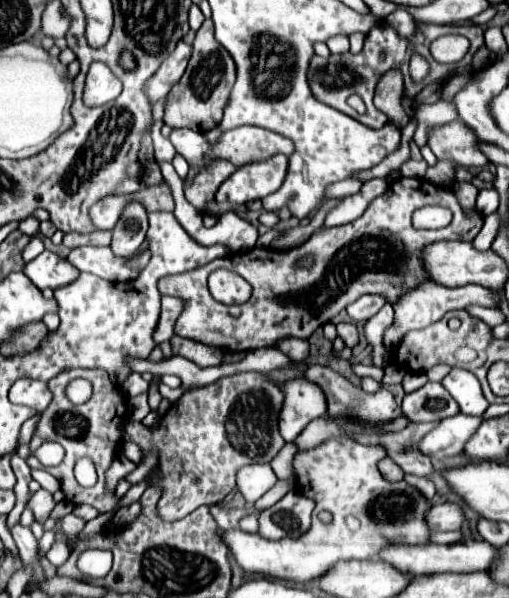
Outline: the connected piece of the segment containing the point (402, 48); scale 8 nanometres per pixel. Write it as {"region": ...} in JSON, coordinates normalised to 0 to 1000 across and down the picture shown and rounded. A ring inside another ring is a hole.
{"region":[[[821,37],[821,54],[817,54],[809,64],[802,64],[802,67],[786,64],[770,43],[750,40],[750,43],[739,43],[735,50],[723,54],[719,70],[715,70],[715,84],[711,84],[707,90],[688,90],[688,87],[684,87],[684,90],[648,90],[644,97],[633,97],[633,94],[621,94],[621,90],[617,90],[613,100],[609,100],[609,110],[605,110],[605,140],[609,140],[609,151],[613,151],[613,157],[617,157],[621,167],[629,167],[633,174],[652,177],[652,181],[660,181],[660,184],[668,184],[668,187],[676,187],[676,191],[684,191],[684,194],[688,194],[692,181],[680,174],[680,164],[684,164],[688,157],[703,157],[703,161],[715,167],[715,174],[719,174],[719,191],[703,191],[703,187],[699,187],[699,194],[703,194],[699,201],[711,204],[711,207],[719,207],[719,211],[727,211],[727,214],[747,214],[747,211],[754,211],[754,207],[762,204],[762,197],[758,197],[750,187],[743,187],[743,184],[735,181],[731,161],[735,161],[735,147],[739,147],[743,130],[747,130],[758,117],[782,110],[782,114],[790,117],[790,124],[794,124],[798,157],[813,164],[813,161],[825,154],[825,144],[833,144],[837,137],[868,137],[868,134],[876,134],[876,127],[880,127],[888,117],[896,117],[900,110],[923,107],[931,87],[935,87],[947,74],[951,74],[951,50],[947,50],[943,43],[927,43],[927,40],[916,40],[916,43],[861,43],[861,40],[833,40],[833,37]],[[872,57],[904,57],[904,60],[916,60],[916,64],[923,67],[923,84],[916,87],[916,94],[912,94],[900,107],[864,107],[864,104],[857,104],[857,100],[849,97],[849,90],[845,90],[845,74],[849,74],[849,67],[857,67],[861,60],[872,60]],[[809,87],[813,87],[813,90],[825,90],[825,94],[837,97],[841,107],[845,107],[845,120],[841,120],[841,127],[833,130],[833,137],[825,137],[825,140],[817,140],[817,137],[806,130],[806,120],[802,120],[802,104],[806,104],[806,97],[809,97]]]}

